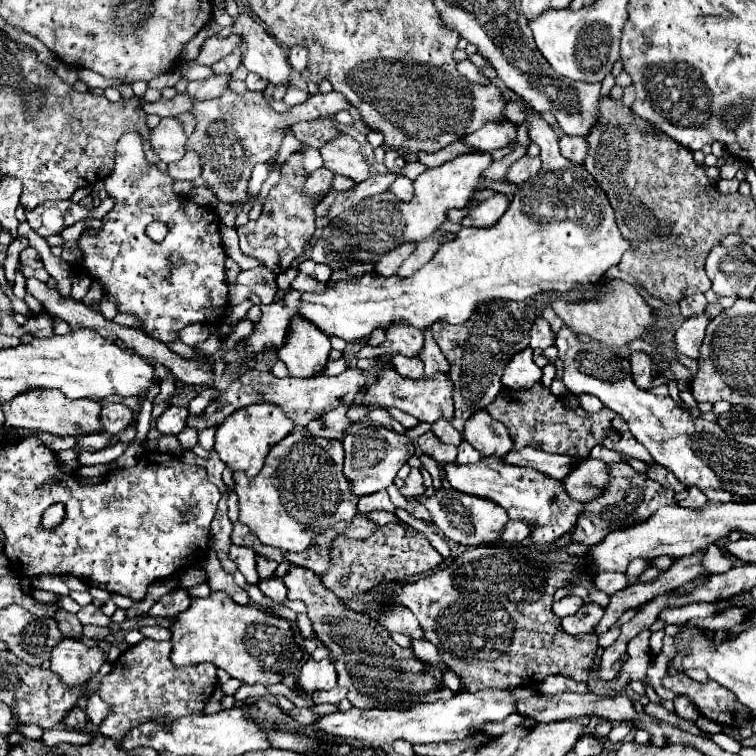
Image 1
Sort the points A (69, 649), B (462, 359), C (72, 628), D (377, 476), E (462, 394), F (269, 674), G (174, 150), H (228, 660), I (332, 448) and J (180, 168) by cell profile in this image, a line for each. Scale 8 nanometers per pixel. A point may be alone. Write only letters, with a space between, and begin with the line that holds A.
A
B E
C
D
F H
G
I
J

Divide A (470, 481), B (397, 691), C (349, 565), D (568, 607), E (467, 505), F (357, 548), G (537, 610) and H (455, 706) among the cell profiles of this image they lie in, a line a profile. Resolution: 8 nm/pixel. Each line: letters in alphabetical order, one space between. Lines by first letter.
A
B
C F
D
E
G
H

